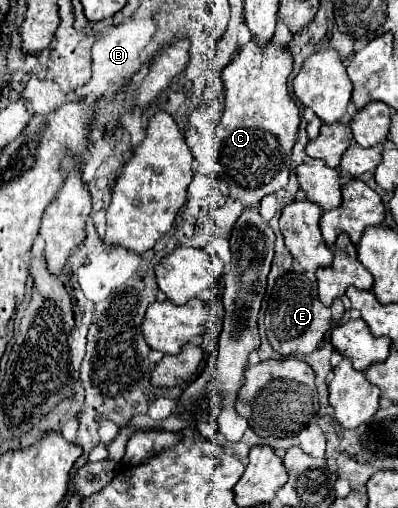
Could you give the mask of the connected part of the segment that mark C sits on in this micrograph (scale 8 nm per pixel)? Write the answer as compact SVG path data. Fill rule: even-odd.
M248 41L222 73L226 109L216 127L220 149L214 159L220 165L220 173L212 177L224 181L230 197L240 199L244 207L260 203L264 195L276 193L288 183L290 155L300 125L300 111L288 91L290 73L292 53L288 53L288 47L276 45L274 41L268 45Z

